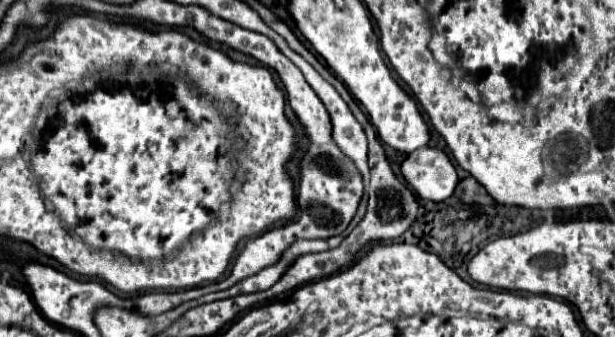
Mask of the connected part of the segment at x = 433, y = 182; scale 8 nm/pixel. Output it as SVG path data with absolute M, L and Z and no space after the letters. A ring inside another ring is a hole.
M419 148L411 152L401 164L401 172L419 198L433 202L449 198L459 180L447 154L433 148Z

